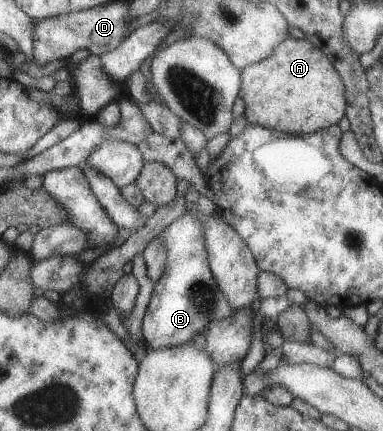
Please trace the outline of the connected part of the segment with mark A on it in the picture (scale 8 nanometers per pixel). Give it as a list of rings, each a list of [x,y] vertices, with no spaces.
[[[289,35],[275,47],[270,57],[247,65],[242,70],[241,78],[242,85],[238,96],[245,103],[244,115],[250,125],[260,125],[289,134],[308,135],[338,124],[345,115],[346,88],[342,77],[338,75],[329,57],[308,40]]]

